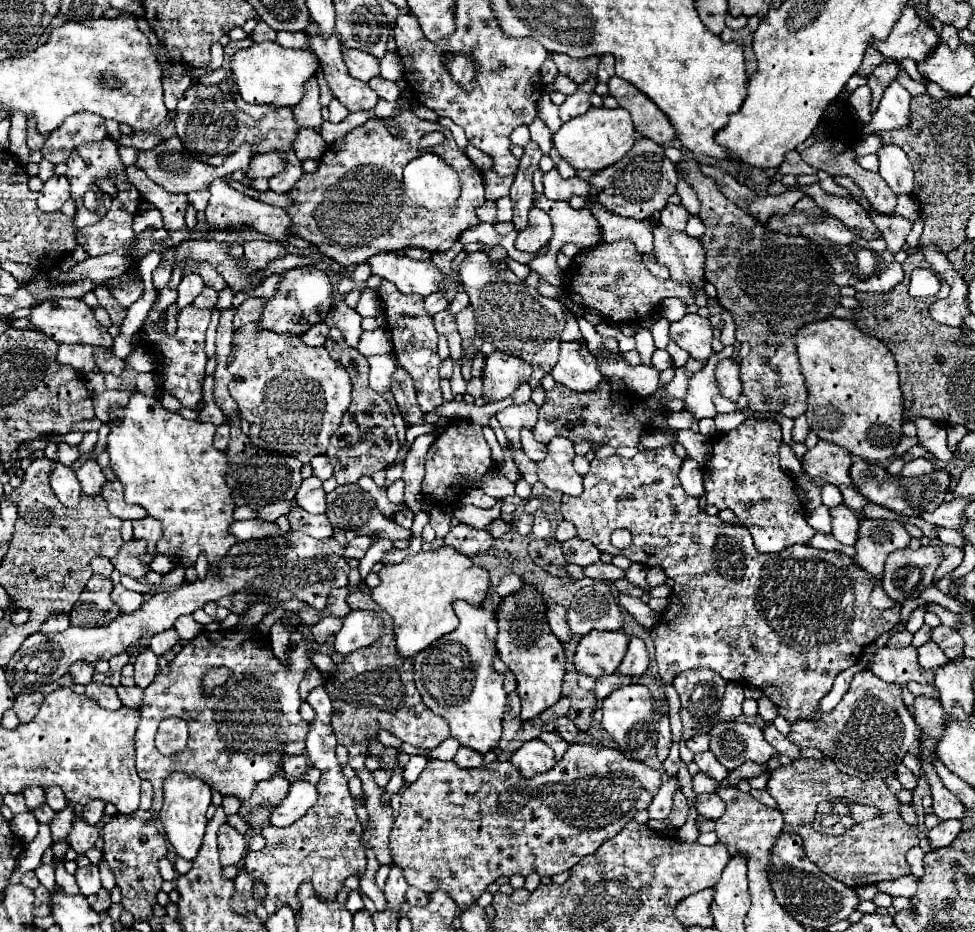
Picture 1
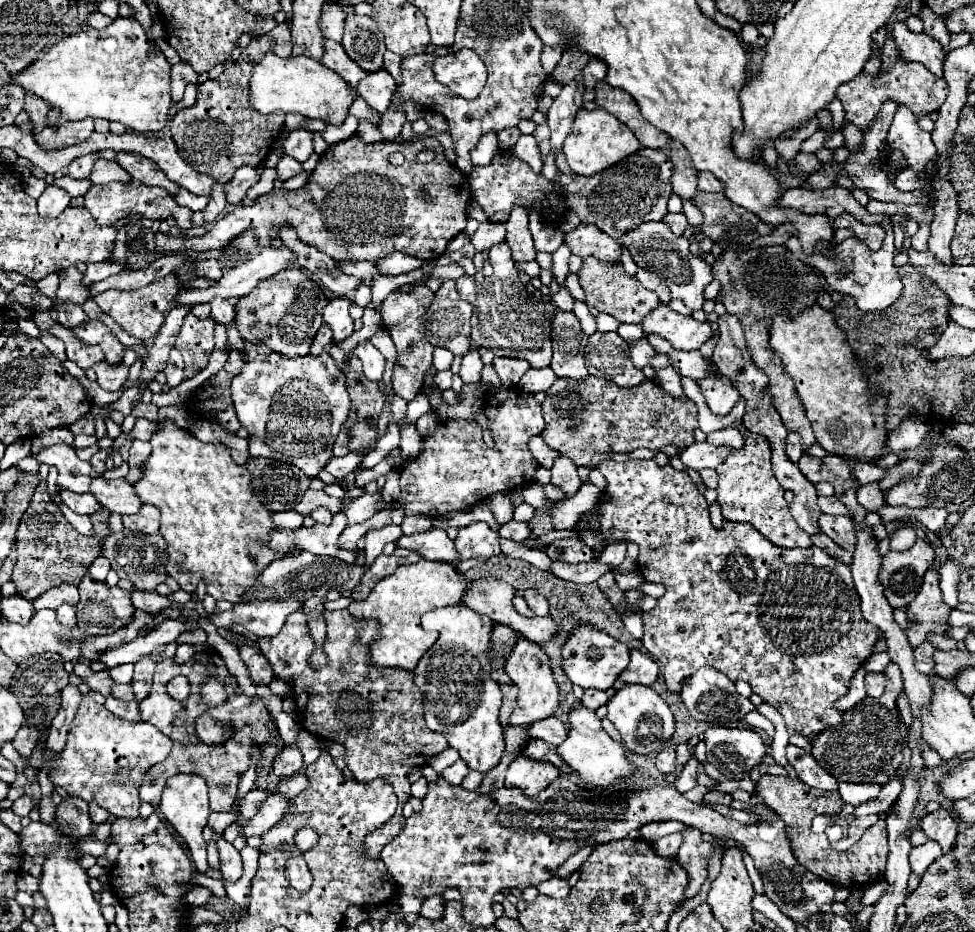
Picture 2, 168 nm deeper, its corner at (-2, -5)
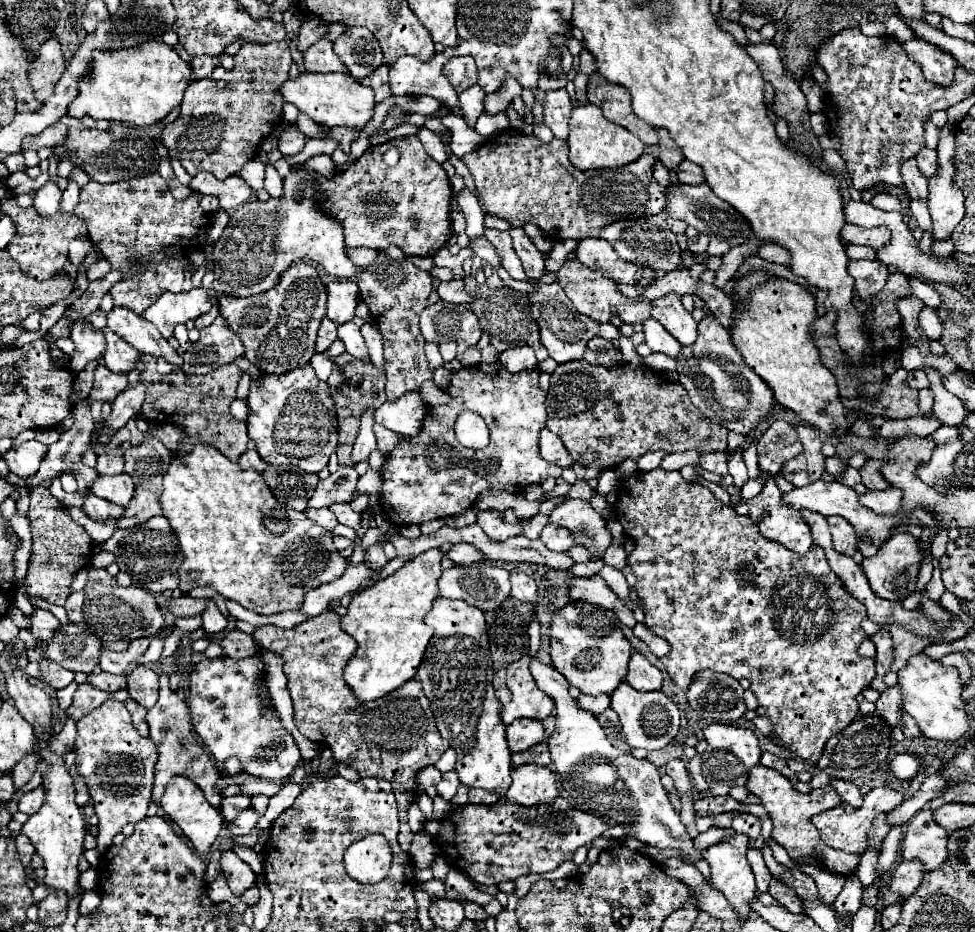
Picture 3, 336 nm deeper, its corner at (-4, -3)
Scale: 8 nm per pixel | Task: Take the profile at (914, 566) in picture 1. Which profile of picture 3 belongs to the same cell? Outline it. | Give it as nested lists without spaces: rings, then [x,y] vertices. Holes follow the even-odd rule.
[[[896,533],[892,535],[876,555],[866,557],[862,561],[862,569],[868,577],[868,583],[872,587],[872,591],[882,597],[882,599],[892,599],[892,601],[902,601],[906,599],[910,593],[914,593],[916,589],[916,581],[918,581],[918,573],[920,573],[920,565],[924,561],[924,553],[920,549],[920,543],[914,535],[910,533]]]

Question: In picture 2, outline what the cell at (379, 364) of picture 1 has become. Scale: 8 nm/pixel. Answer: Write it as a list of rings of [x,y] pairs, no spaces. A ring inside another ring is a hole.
[[[364,341],[364,343],[358,343],[356,349],[352,351],[362,363],[364,363],[364,375],[372,381],[378,381],[382,379],[382,373],[384,373],[384,365],[386,365],[386,359],[382,357],[382,353],[370,343],[370,341]]]

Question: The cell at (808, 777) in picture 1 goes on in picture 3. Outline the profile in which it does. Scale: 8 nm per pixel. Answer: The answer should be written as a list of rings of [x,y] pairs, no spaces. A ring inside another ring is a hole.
[[[756,765],[752,769],[752,773],[750,773],[750,777],[748,777],[748,785],[746,787],[748,787],[748,791],[752,791],[754,795],[758,795],[762,799],[762,805],[768,811],[768,817],[774,823],[772,839],[776,843],[780,843],[788,851],[790,859],[800,861],[800,859],[812,859],[812,857],[816,857],[820,861],[820,867],[826,869],[826,871],[830,871],[830,873],[844,875],[844,877],[854,875],[854,871],[856,871],[856,867],[860,863],[860,855],[828,847],[822,841],[818,829],[814,825],[808,825],[808,821],[812,819],[812,815],[842,805],[842,799],[838,797],[836,791],[830,789],[830,785],[820,787],[820,789],[812,789],[810,793],[798,793],[794,789],[794,785],[782,773],[778,773],[774,769],[766,769],[762,765]]]

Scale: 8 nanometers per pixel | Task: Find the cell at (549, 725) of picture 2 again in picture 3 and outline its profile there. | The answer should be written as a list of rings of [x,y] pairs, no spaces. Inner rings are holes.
[[[516,719],[506,727],[506,733],[508,733],[508,747],[512,751],[526,751],[546,739],[546,729],[542,721],[536,719]]]

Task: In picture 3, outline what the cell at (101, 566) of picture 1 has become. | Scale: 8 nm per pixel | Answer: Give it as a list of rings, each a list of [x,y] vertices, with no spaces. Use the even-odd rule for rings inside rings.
[[[100,551],[92,557],[92,567],[94,569],[106,569],[110,563],[114,563],[114,555],[108,551]]]

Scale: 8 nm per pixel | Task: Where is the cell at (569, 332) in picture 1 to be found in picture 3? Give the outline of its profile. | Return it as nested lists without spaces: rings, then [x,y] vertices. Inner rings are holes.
[[[598,237],[580,239],[576,257],[583,265],[602,271],[608,279],[612,279],[616,283],[650,285],[656,277],[660,277],[660,273],[640,269],[638,265],[632,265],[632,263],[620,259],[608,241],[602,241]]]

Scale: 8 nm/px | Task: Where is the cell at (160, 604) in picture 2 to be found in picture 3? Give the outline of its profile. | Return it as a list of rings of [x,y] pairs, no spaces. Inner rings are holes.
[[[182,595],[182,597],[172,597],[166,611],[172,613],[174,617],[194,617],[204,611],[204,605],[206,605],[204,599],[194,599],[190,595]]]

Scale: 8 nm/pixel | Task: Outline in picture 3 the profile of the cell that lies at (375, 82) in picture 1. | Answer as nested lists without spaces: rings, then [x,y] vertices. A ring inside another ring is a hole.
[[[380,65],[378,69],[374,69],[372,75],[364,77],[364,81],[360,81],[362,85],[368,85],[374,89],[376,93],[376,103],[382,103],[386,97],[390,97],[390,87],[388,87],[388,65]]]

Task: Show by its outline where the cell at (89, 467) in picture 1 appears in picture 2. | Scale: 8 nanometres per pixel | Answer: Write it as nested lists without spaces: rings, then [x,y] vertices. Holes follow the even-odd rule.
[[[50,445],[32,457],[42,465],[54,465],[58,469],[58,489],[68,489],[74,493],[86,493],[90,489],[92,465],[88,461],[78,459],[74,447]]]

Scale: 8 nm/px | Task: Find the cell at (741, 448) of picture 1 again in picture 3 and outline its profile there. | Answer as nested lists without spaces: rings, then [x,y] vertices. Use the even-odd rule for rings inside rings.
[[[760,471],[760,477],[764,479],[764,487],[762,487],[762,491],[756,497],[752,497],[750,501],[746,501],[746,505],[750,509],[748,511],[748,517],[758,525],[760,533],[766,539],[778,541],[778,543],[782,543],[784,547],[788,547],[794,553],[808,553],[808,549],[814,545],[814,541],[812,541],[812,533],[810,533],[806,521],[802,519],[800,511],[798,509],[792,509],[790,505],[786,505],[782,501],[782,493],[780,493],[780,489],[776,485],[774,475],[770,475],[770,473],[766,475],[764,471]]]

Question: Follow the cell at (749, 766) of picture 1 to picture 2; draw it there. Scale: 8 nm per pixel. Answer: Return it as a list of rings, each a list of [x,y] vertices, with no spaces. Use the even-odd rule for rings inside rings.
[[[764,755],[764,761],[758,767],[754,767],[754,771],[750,771],[750,779],[758,781],[762,775],[786,775],[786,769],[778,765],[770,755]]]

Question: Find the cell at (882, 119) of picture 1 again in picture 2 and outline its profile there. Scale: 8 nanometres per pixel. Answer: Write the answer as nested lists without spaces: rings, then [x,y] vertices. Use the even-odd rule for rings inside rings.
[[[904,105],[898,107],[894,121],[888,131],[888,143],[892,149],[900,149],[906,159],[908,167],[914,171],[930,171],[936,165],[938,153],[930,139],[928,131],[922,131]]]

